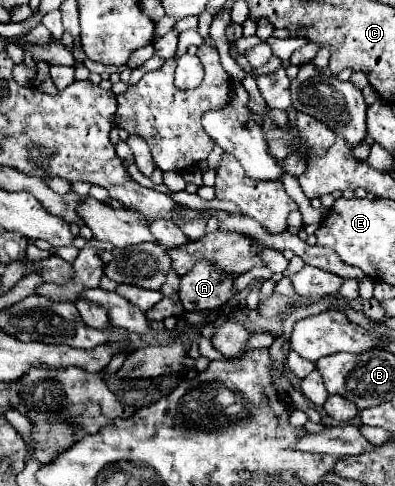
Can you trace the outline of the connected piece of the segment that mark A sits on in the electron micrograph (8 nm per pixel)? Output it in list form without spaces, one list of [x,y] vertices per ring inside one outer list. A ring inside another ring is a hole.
[[[198,261],[190,273],[180,277],[180,299],[186,311],[212,311],[234,301],[236,275],[212,265],[210,261]]]

